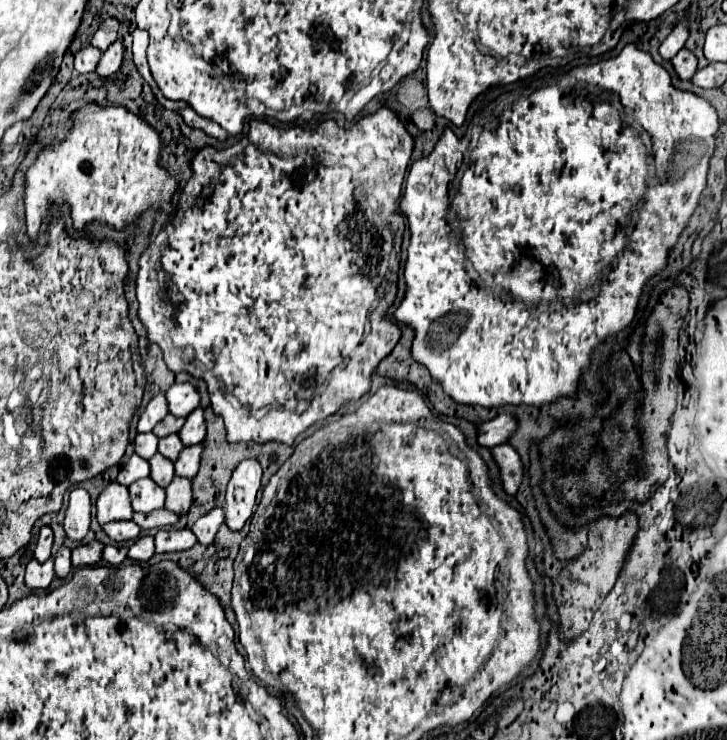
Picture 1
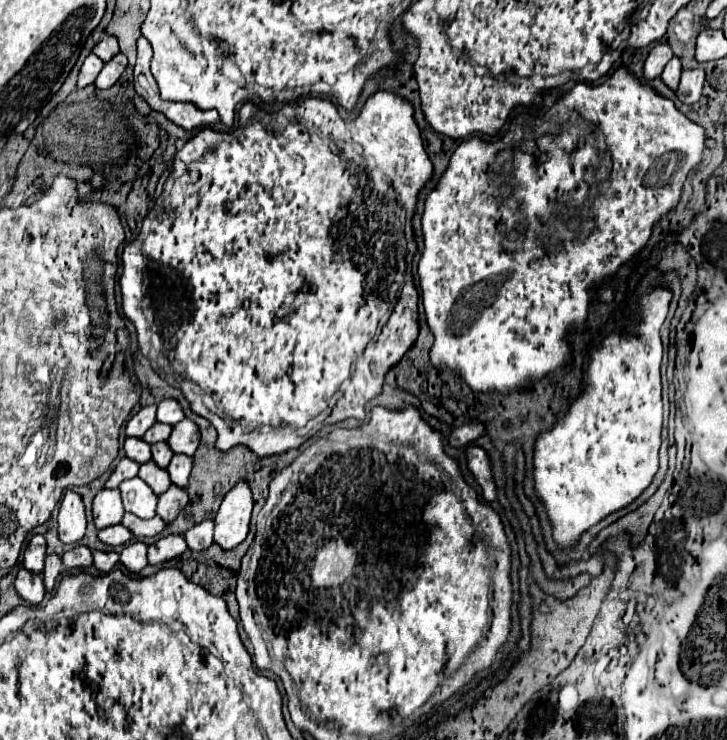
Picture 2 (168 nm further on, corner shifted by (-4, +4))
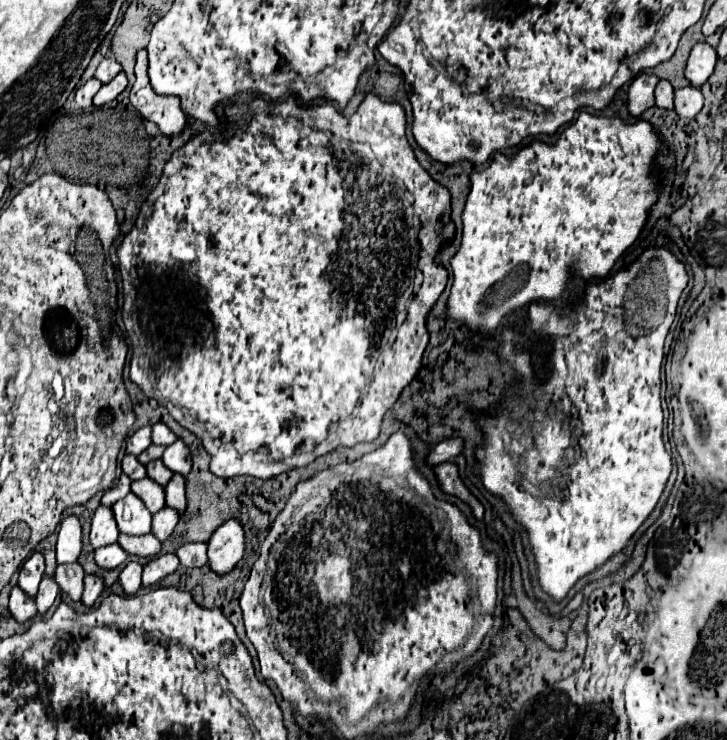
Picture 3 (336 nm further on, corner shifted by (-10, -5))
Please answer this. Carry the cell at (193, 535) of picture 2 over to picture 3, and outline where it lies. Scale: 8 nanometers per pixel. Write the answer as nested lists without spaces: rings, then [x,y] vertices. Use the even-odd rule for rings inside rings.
[[[192,542],[184,544],[176,550],[176,556],[180,558],[180,566],[184,568],[194,568],[194,566],[204,566],[208,564],[208,544],[206,542]]]

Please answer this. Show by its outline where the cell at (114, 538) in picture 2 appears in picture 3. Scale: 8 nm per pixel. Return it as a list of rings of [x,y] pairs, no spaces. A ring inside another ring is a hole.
[[[116,542],[116,544],[108,544],[108,546],[104,546],[104,548],[98,548],[98,550],[94,552],[94,558],[96,558],[96,562],[98,562],[100,566],[104,566],[104,568],[116,568],[116,566],[120,566],[120,564],[124,564],[124,562],[128,560],[128,554],[126,554],[124,548],[120,548],[120,544]]]

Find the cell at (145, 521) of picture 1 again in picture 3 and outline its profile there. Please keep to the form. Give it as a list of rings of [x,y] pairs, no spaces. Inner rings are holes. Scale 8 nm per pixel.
[[[120,534],[118,542],[128,554],[134,554],[134,556],[154,556],[162,548],[162,542],[154,534],[144,534],[144,536]]]

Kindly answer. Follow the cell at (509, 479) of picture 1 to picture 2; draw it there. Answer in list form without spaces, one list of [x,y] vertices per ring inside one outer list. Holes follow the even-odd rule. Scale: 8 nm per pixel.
[[[466,445],[464,455],[466,455],[468,471],[472,473],[474,481],[482,489],[482,499],[486,503],[490,503],[494,499],[494,495],[496,495],[496,485],[494,485],[494,479],[492,479],[492,467],[490,467],[486,451],[476,447],[476,445]]]

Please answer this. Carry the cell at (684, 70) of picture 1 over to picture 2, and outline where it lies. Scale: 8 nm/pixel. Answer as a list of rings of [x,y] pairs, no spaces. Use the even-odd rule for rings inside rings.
[[[672,59],[666,67],[664,67],[664,71],[662,71],[662,75],[660,75],[660,79],[668,85],[668,89],[676,89],[678,87],[678,79],[680,79],[680,73],[682,73],[682,67],[680,67],[680,61],[678,59]]]

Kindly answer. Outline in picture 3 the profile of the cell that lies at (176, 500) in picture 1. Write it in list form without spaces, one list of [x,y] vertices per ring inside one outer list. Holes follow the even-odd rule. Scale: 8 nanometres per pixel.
[[[162,508],[160,512],[154,514],[154,520],[152,520],[152,534],[156,538],[160,538],[160,542],[164,542],[176,528],[180,520],[180,514],[174,510],[174,508]]]

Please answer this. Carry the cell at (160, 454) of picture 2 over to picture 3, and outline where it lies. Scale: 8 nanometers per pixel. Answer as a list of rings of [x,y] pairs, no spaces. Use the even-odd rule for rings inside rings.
[[[152,460],[152,462],[146,464],[146,468],[148,468],[148,476],[162,486],[166,486],[168,480],[172,478],[172,472],[168,472],[168,468],[164,466],[162,460]]]

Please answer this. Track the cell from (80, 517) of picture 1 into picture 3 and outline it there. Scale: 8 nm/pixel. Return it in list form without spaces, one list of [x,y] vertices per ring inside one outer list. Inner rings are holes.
[[[70,514],[62,520],[58,542],[56,542],[56,560],[58,564],[76,562],[82,552],[82,524],[78,516]]]

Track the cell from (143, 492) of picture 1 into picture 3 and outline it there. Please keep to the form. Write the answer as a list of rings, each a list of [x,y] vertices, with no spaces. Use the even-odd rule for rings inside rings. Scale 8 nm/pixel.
[[[130,492],[124,500],[118,500],[114,506],[114,516],[118,522],[118,530],[124,534],[148,534],[152,528],[152,514],[148,508],[144,508],[144,502]]]

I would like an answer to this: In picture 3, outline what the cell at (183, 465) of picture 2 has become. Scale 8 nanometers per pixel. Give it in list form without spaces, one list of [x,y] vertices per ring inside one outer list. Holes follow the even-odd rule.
[[[174,474],[170,478],[170,484],[166,486],[166,506],[176,508],[180,514],[186,510],[186,494],[184,494],[184,476],[182,474]]]

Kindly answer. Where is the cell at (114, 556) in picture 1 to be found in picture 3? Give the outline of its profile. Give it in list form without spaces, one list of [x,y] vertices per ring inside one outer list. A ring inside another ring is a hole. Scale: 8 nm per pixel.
[[[88,574],[84,578],[84,594],[82,594],[82,602],[86,606],[92,606],[104,592],[104,578],[96,576],[96,574]]]

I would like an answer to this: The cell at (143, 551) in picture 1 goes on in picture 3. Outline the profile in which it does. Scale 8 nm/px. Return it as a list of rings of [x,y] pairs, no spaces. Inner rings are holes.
[[[134,560],[124,566],[124,570],[120,572],[120,584],[122,584],[126,594],[136,594],[140,590],[142,570],[144,570],[144,566],[140,562],[134,562]]]

